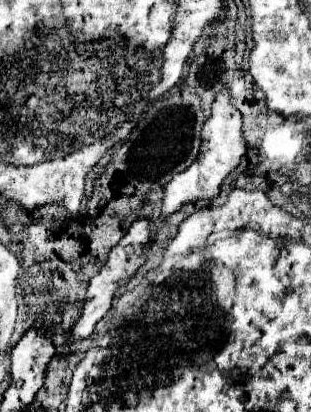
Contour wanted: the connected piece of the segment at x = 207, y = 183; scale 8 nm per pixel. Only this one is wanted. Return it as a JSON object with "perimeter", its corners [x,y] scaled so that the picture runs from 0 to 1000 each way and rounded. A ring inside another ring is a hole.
{"perimeter":[[[714,218],[688,252],[682,252],[682,277],[662,291],[656,311],[650,311],[650,354],[643,354],[643,374],[624,388],[624,398],[566,422],[534,451],[527,451],[527,481],[521,481],[521,519],[514,534],[534,534],[540,524],[553,524],[559,515],[572,515],[592,495],[605,490],[637,490],[637,485],[682,485],[707,471],[707,447],[720,442],[720,432],[772,398],[772,383],[791,369],[791,345],[778,335],[778,286],[772,272],[746,257],[740,243],[740,223]]]}

